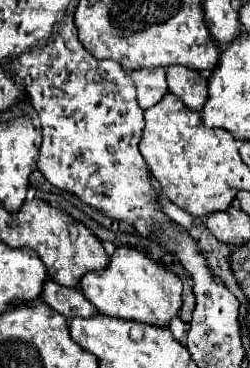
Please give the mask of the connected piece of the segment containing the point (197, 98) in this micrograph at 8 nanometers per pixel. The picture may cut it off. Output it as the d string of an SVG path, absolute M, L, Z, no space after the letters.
M168 66L166 68L166 82L168 90L176 94L190 110L200 112L206 102L206 80L200 78L196 70L184 66Z

